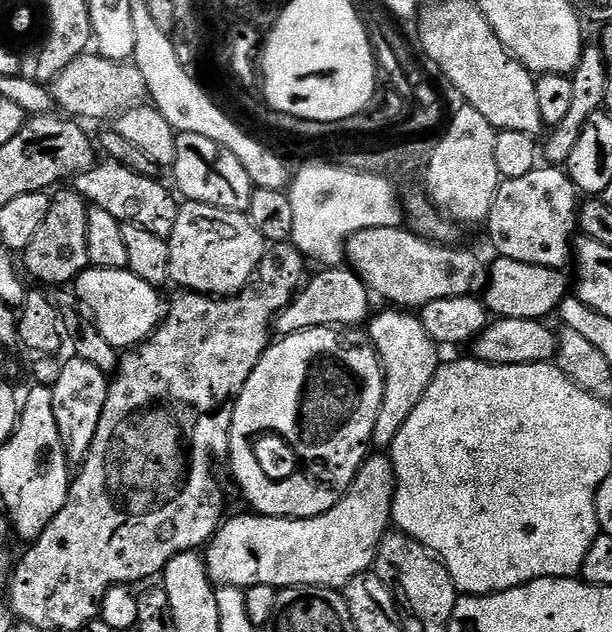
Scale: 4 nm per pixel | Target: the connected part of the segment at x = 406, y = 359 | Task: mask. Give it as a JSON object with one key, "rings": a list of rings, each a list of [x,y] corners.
{"rings":[[[388,307],[385,313],[371,318],[366,325],[366,336],[372,342],[380,357],[380,366],[384,369],[384,394],[382,407],[378,407],[378,419],[374,419],[372,445],[377,450],[391,450],[398,431],[402,431],[402,423],[410,419],[410,411],[418,407],[422,395],[430,387],[434,375],[440,369],[442,358],[431,335],[422,327],[419,316],[396,307]]]}

